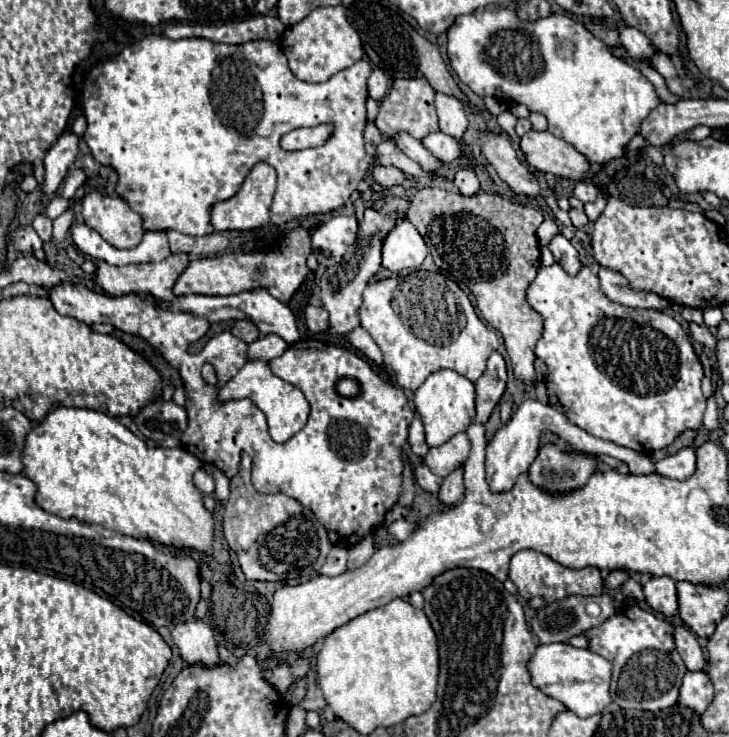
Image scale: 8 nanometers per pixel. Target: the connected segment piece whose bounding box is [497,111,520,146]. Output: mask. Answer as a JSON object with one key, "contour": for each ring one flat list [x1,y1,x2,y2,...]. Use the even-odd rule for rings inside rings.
{"contour":[[503,111,501,115,497,115,497,123,501,125,501,129,511,137,511,143,518,146,519,136,515,133,515,123,517,123,517,117,511,113,511,111]]}

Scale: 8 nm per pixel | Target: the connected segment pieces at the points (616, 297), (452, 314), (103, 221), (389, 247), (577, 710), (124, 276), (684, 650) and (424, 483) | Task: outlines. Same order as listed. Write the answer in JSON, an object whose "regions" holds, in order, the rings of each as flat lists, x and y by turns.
{"regions":[[[607,267,599,269,599,281,601,281,601,289,603,293,621,305,627,307,643,307,643,309,669,309,669,301,655,295,655,293,647,293,647,291,637,291,629,287,629,281,617,273,617,271,609,271]],[[413,271,403,277,369,281,359,317,361,327,379,345,385,367,391,375,395,373,395,383,411,391,441,369,453,369,477,381,485,371,487,357,499,347,497,333,481,323,467,293,435,271]],[[97,191,85,195,83,219,117,249,131,249,143,237,139,215,121,197,107,197]],[[399,217,389,231,389,235,383,239,381,255,383,255,383,267,399,273,403,269,415,269,423,263,427,257,427,245,419,231,409,223,407,217]],[[551,643,551,645,539,645,531,663,529,663,531,681,537,689,541,689,545,695,561,701,567,709,571,709,579,717,589,717,595,713,601,713,607,705,613,703,609,695,609,681,611,681,611,663,589,651,589,649,577,649,569,643]],[[171,253,167,259,163,259,159,263,139,263,139,265,131,263,131,265,123,265,123,267,115,267,105,261,97,261,95,283,103,289,103,293,113,295,113,297,121,297,127,293,151,293,159,301,173,301,175,299,173,285,177,281,177,277,185,271,187,265,189,265,187,253]],[[677,625,673,629,673,641,675,641,675,649,679,651,681,659,685,661,687,669,689,671,699,671,703,669,705,665,705,657,703,657,703,651,695,639,695,635,683,627,683,625]],[[421,463,421,465,415,467,415,481,417,481,417,485,419,485,421,489,425,489,425,491,429,491,429,493,437,493,439,487,441,487,441,483,443,483,443,477,433,475,433,473,429,471,429,467,425,467,425,465]]]}

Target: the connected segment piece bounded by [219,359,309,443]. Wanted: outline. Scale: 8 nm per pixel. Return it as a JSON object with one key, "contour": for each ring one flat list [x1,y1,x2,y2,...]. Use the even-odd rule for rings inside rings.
{"contour":[[251,359,245,363,245,367,221,389,221,399,243,399,243,397,251,397,253,403,267,415,267,423,269,423,269,433,275,441,283,443,287,439,291,439,299,429,305,427,307,417,309,417,309,403,305,399,305,395,293,387,291,383,285,383,283,379,275,377,269,369,267,361,261,359]]}

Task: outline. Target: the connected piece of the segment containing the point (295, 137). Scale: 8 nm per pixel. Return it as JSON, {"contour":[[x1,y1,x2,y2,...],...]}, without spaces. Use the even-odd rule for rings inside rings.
{"contour":[[323,123,323,125,311,127,311,129,297,129,297,131,291,131,291,133,281,137,281,147,285,151,319,147,321,143,325,143,325,139,329,139,331,133,333,133,333,125,331,123]]}

